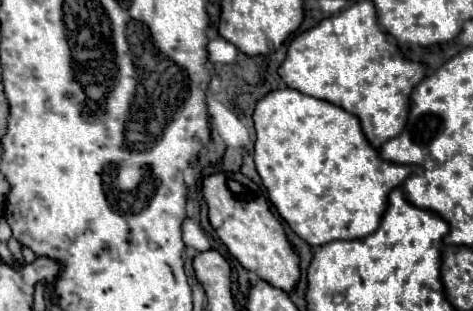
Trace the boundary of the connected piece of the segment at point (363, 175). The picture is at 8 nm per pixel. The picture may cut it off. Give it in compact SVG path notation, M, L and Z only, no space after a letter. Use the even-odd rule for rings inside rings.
M290 87L276 89L256 103L254 127L254 161L268 189L268 197L290 229L312 247L320 247L336 239L362 239L374 233L388 207L390 191L402 185L412 173L422 173L422 167L418 165L398 165L384 161L378 149L374 149L366 139L356 115L330 101L302 95Z

